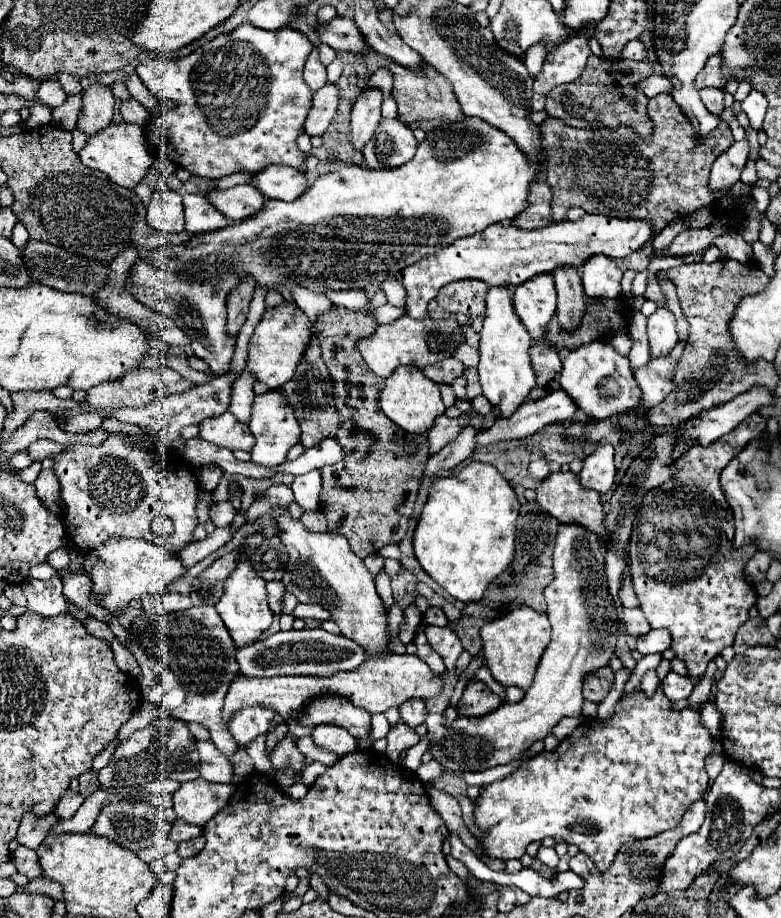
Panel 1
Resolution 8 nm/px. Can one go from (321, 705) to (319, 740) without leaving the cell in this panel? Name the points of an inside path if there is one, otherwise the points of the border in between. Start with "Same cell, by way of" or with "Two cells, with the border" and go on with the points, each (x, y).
Two cells, with the border (313, 729), (316, 726), (321, 725), (336, 725), (342, 727), (344, 730), (347, 730), (350, 734), (352, 734), (354, 738), (357, 738), (359, 749)

